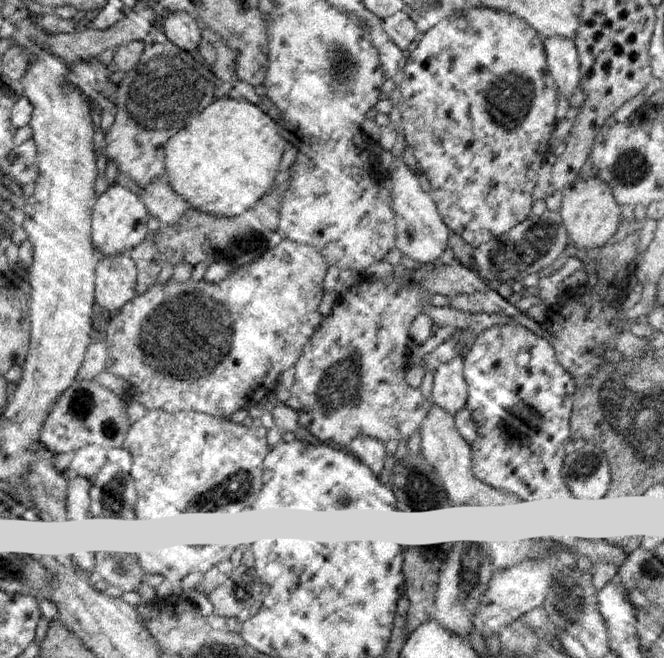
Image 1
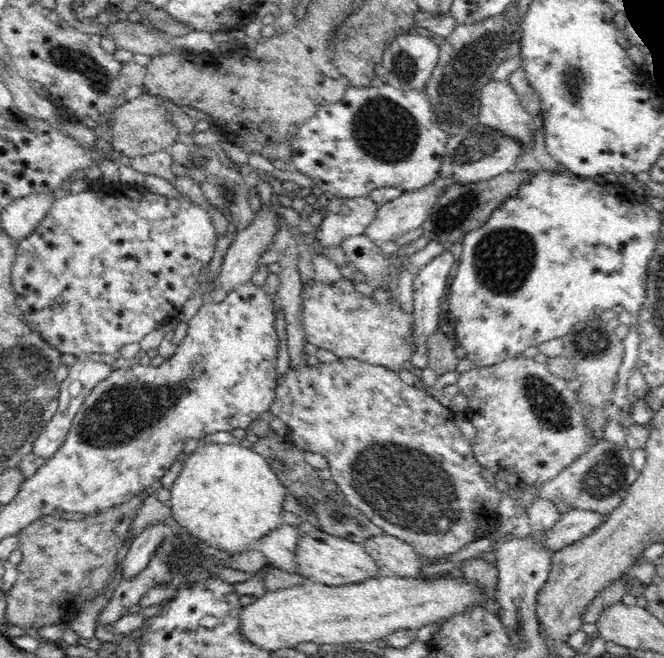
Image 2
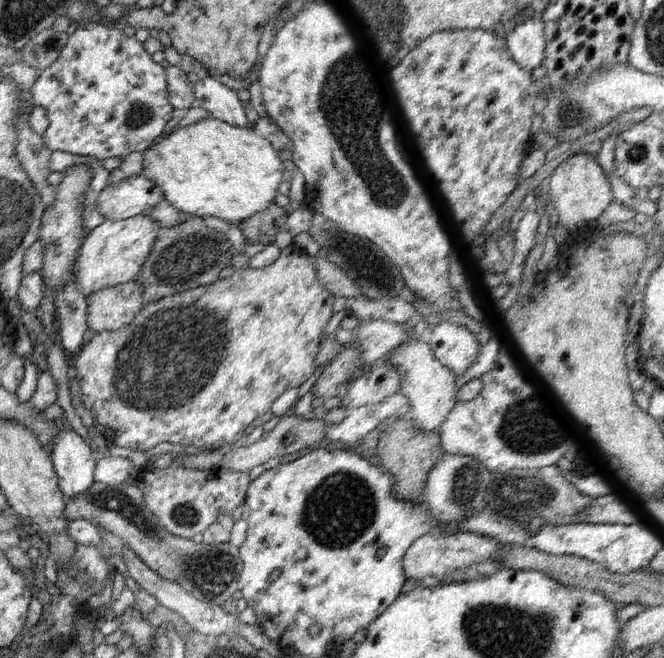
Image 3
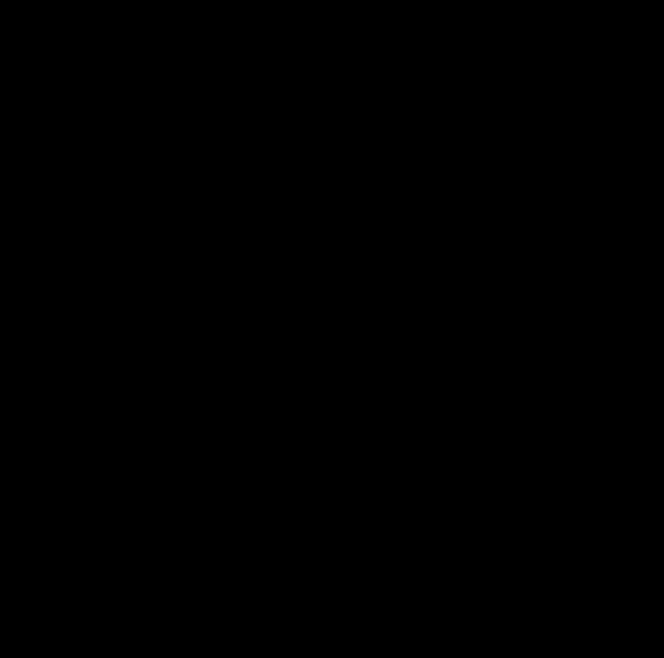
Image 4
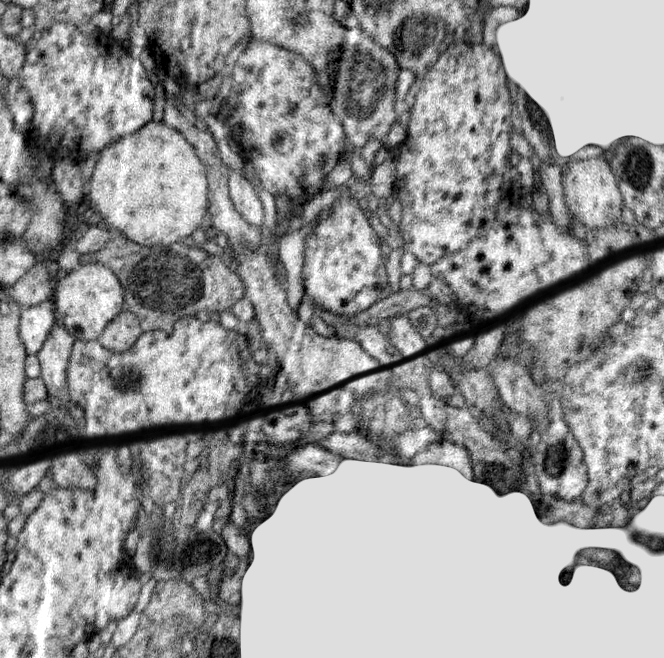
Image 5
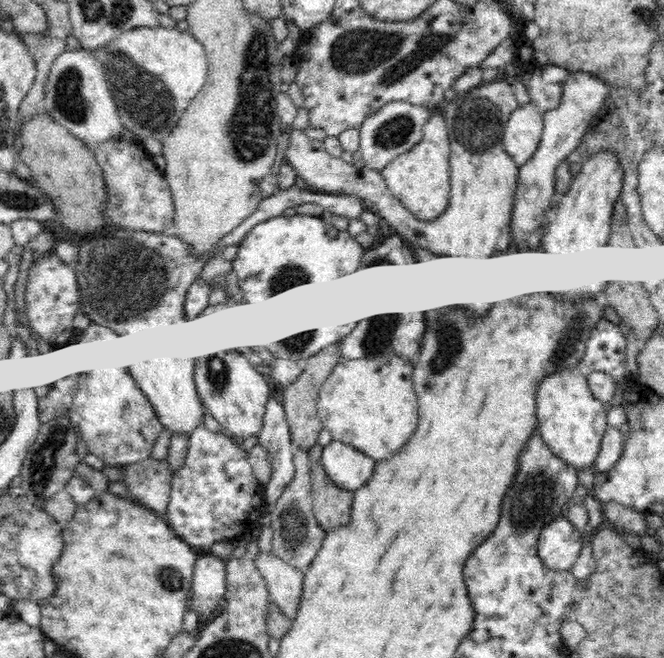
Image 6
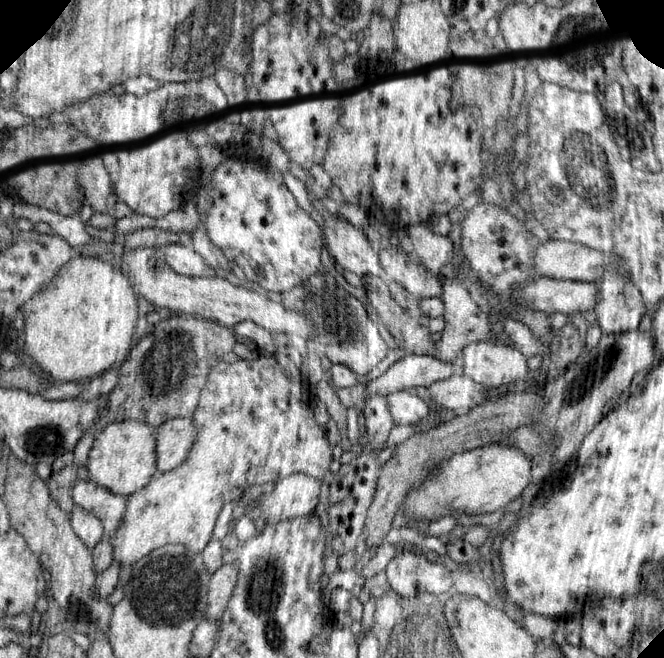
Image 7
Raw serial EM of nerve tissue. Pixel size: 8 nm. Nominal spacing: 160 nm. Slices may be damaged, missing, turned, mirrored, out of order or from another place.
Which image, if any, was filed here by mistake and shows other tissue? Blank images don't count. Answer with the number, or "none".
6

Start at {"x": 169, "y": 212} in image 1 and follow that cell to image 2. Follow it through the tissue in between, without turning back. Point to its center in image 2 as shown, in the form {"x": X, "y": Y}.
{"x": 278, "y": 546}

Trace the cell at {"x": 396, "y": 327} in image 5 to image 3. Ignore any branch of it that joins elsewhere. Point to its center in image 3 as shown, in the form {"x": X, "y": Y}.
{"x": 456, "y": 347}

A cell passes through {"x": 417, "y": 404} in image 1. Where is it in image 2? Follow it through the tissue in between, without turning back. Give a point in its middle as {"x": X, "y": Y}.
{"x": 335, "y": 317}

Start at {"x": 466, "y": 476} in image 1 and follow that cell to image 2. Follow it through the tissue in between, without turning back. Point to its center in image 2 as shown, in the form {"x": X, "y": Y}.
{"x": 401, "y": 215}

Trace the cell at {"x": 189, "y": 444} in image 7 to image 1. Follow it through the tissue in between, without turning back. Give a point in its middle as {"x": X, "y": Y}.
{"x": 116, "y": 278}

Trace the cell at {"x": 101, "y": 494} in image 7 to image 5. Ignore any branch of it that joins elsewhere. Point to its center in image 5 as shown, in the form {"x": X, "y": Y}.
{"x": 54, "y": 357}

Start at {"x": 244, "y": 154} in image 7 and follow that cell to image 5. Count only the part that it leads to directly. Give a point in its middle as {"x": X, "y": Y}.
{"x": 343, "y": 270}

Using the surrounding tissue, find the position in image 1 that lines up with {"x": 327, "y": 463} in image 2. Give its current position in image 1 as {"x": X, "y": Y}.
{"x": 214, "y": 275}

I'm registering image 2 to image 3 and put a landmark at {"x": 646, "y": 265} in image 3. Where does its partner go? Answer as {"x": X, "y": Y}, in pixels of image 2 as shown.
{"x": 177, "y": 45}

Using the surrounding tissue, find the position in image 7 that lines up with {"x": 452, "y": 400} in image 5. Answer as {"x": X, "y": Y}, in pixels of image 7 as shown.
{"x": 463, "y": 312}

